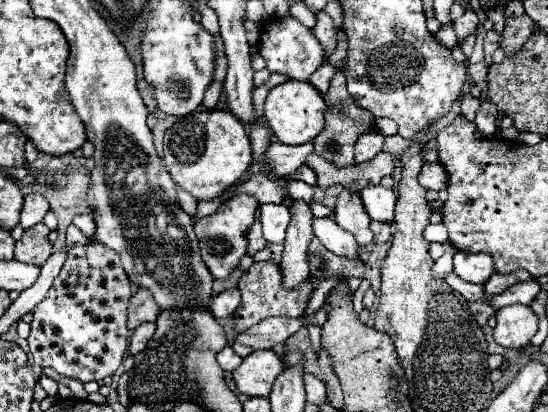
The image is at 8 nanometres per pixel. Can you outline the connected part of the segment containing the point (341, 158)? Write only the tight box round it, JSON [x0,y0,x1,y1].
[314,72,376,168]

